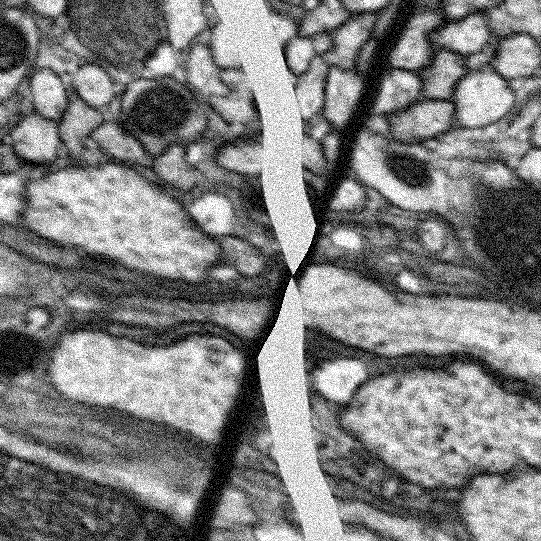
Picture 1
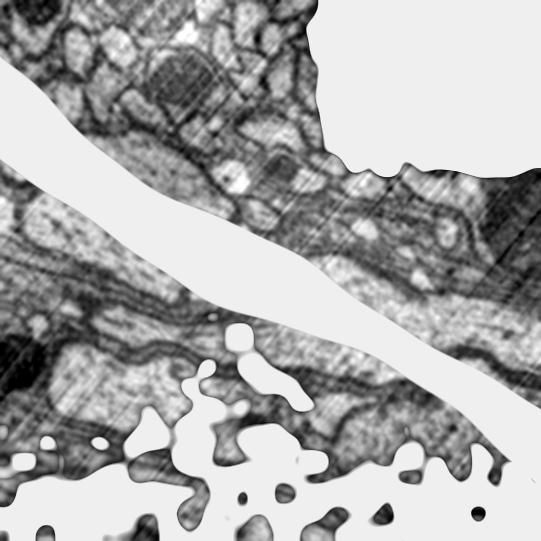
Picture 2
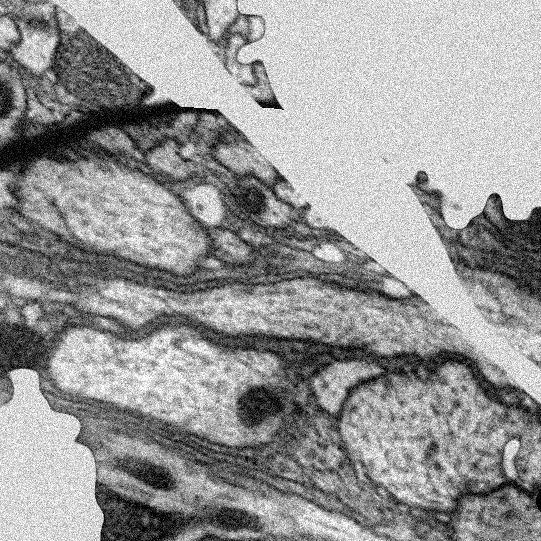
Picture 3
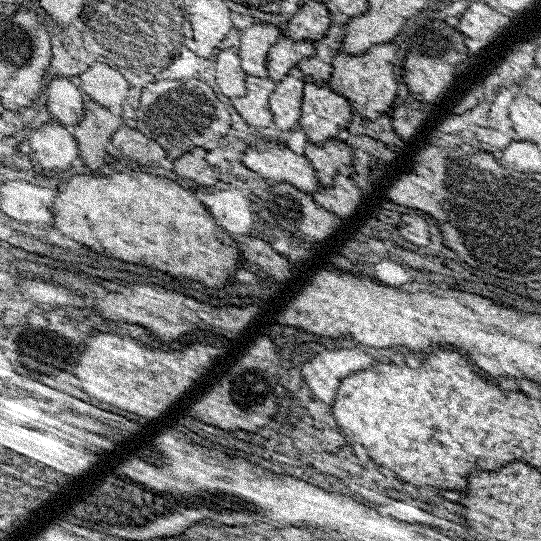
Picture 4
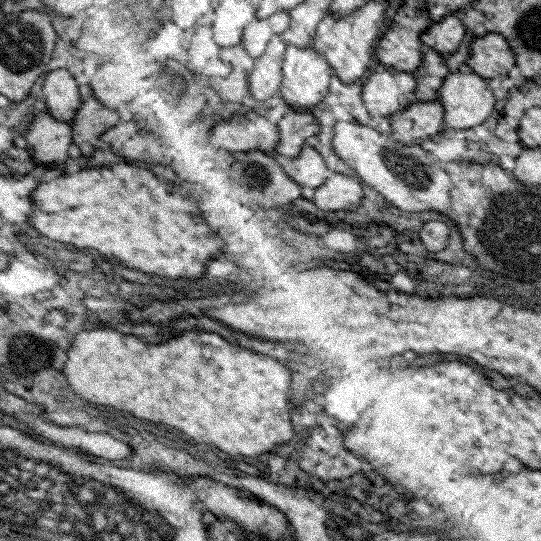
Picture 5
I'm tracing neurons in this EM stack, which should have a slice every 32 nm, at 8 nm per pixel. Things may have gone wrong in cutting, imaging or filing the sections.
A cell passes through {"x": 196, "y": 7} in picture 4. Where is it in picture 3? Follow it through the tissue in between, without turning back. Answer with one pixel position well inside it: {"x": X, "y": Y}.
{"x": 222, "y": 0}

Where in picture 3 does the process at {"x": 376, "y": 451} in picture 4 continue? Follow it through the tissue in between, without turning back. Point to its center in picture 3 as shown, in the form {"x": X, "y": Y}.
{"x": 428, "y": 445}

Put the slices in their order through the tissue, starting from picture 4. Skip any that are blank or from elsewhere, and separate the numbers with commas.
4, 3, 2, 1, 5

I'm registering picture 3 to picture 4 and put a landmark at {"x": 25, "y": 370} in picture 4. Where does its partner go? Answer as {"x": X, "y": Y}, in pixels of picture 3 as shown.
{"x": 0, "y": 365}

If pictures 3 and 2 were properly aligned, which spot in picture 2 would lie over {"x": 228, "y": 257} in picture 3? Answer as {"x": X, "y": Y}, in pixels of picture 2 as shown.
{"x": 261, "y": 224}

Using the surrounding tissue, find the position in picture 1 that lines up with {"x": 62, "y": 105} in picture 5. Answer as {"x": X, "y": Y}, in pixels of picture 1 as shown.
{"x": 49, "y": 103}

